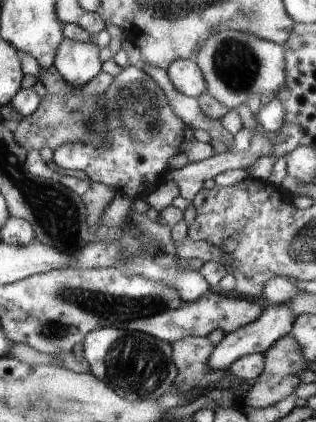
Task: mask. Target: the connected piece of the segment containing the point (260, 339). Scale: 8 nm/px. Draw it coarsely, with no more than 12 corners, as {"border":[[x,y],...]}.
{"border":[[265,304],[259,320],[226,333],[208,363],[222,371],[291,335],[292,309]]}

